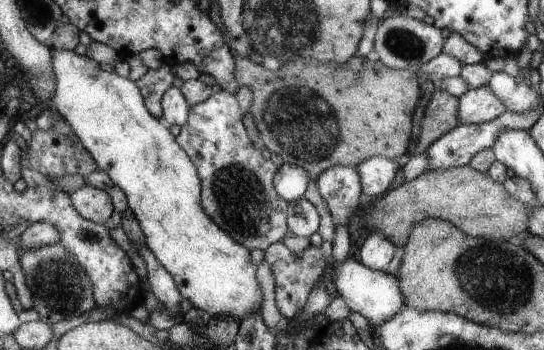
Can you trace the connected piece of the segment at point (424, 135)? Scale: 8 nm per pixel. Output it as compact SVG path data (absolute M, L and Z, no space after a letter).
M435 88L421 121L419 137L411 149L412 156L425 152L437 139L458 127L460 123L457 111L458 99L443 89Z

